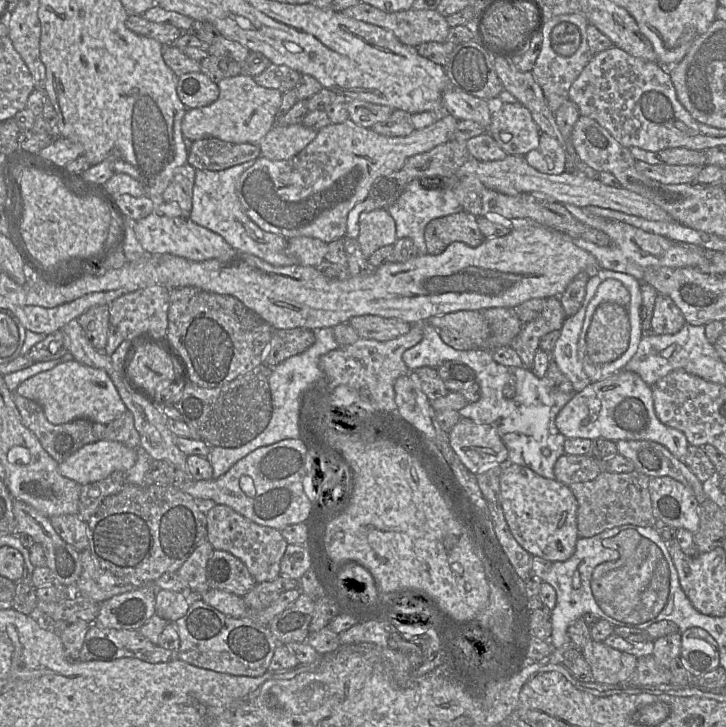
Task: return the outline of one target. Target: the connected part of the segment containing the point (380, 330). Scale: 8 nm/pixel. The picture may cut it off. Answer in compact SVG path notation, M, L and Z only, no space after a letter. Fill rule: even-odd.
M376 315L356 316L348 322L360 338L387 341L407 334L412 325L396 318L384 318Z

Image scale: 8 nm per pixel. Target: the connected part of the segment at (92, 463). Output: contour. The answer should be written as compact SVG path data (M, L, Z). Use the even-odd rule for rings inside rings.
M100 440L86 444L58 464L62 476L79 485L97 482L115 471L127 472L137 460L137 449L124 444Z

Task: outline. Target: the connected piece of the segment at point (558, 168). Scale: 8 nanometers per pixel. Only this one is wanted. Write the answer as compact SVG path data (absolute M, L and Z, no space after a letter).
M540 133L539 146L525 155L527 163L544 174L559 175L566 171L563 146L546 133Z

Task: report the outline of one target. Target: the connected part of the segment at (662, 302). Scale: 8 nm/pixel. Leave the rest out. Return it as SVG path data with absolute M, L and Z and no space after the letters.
M658 293L651 320L651 332L657 335L675 334L686 324L681 310L673 300Z

